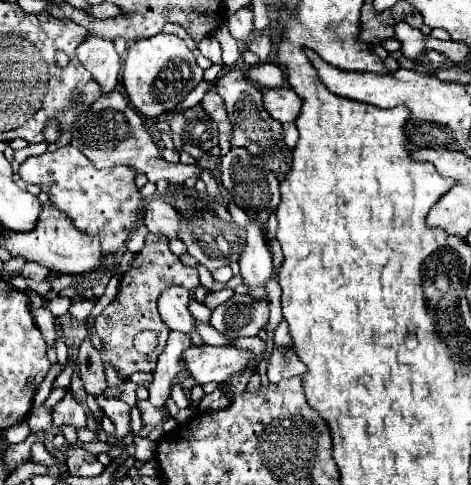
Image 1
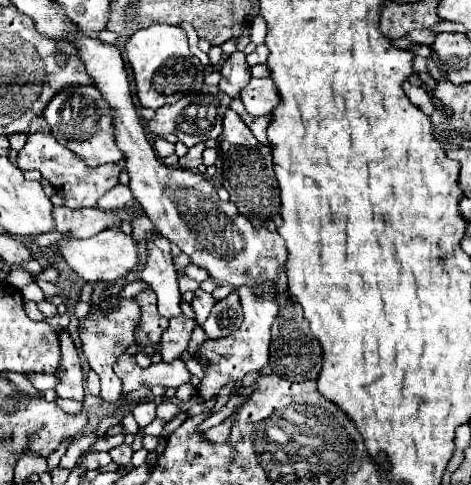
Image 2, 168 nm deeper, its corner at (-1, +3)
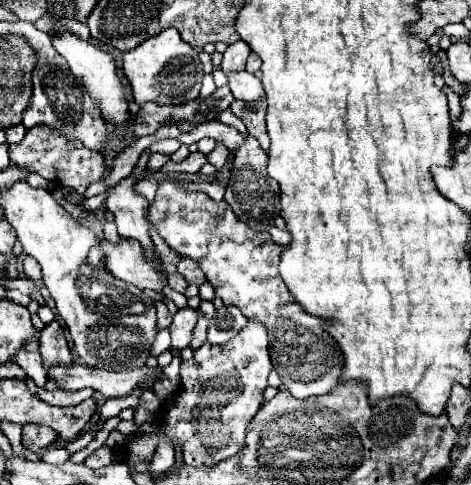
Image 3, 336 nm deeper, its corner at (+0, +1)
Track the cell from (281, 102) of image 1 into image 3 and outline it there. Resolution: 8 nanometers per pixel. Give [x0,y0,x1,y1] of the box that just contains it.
[229,72,265,102]

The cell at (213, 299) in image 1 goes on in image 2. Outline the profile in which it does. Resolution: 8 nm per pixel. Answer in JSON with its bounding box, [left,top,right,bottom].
[190,290,214,328]

